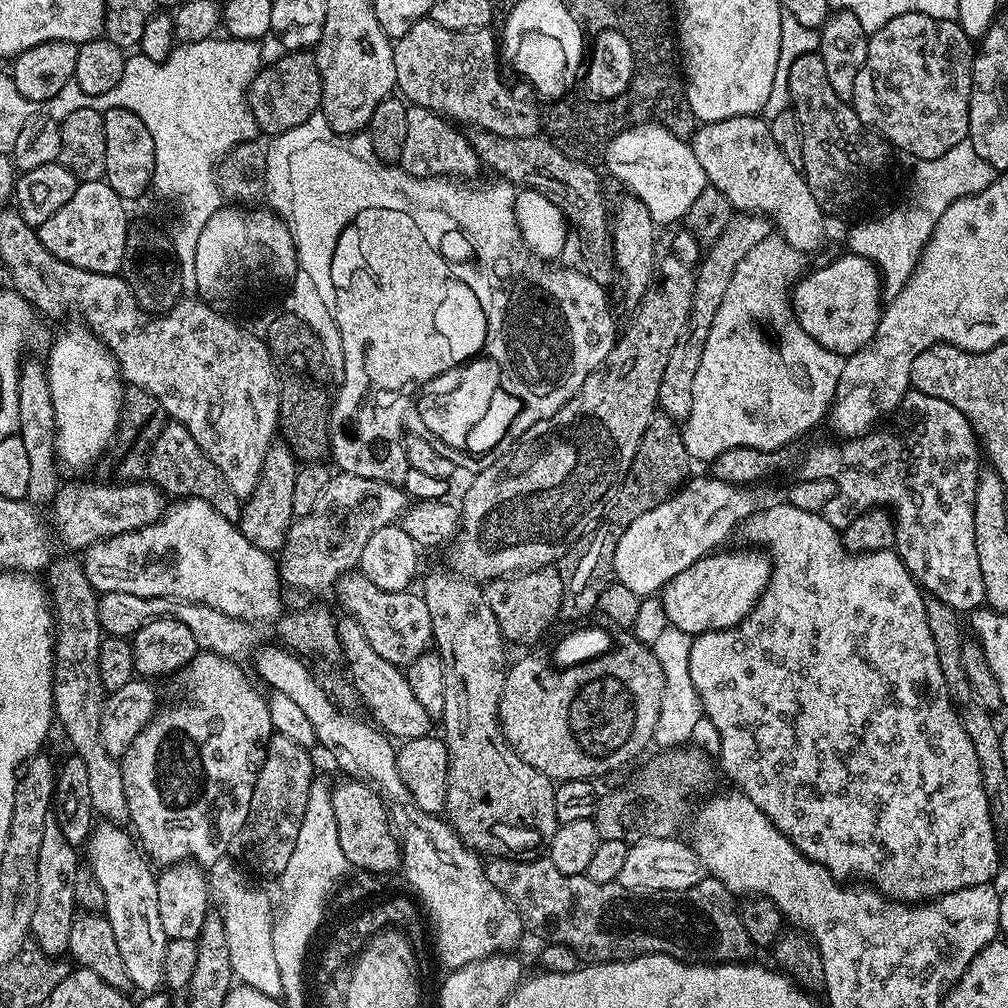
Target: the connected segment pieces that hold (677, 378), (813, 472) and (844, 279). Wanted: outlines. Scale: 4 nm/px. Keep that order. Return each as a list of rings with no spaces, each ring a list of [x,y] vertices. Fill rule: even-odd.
[[[764,214],[733,215],[730,226],[715,242],[707,245],[704,261],[695,269],[696,285],[694,298],[690,306],[690,318],[686,330],[674,342],[674,350],[670,350],[670,362],[666,362],[666,370],[662,370],[662,386],[658,386],[658,408],[663,415],[673,422],[683,422],[690,414],[690,402],[694,390],[694,374],[698,374],[698,366],[702,363],[702,350],[706,350],[706,338],[710,338],[710,326],[714,326],[714,317],[718,315],[718,306],[722,306],[722,298],[726,298],[726,286],[730,286],[730,278],[734,278],[734,270],[738,270],[738,262],[758,246],[767,236],[773,235],[774,228],[769,217]]]
[[[909,390],[904,393],[899,408],[896,409],[890,422],[883,426],[877,427],[871,432],[867,432],[864,436],[853,436],[845,439],[840,444],[824,444],[817,452],[812,452],[800,464],[799,479],[813,480],[819,476],[830,478],[836,484],[836,497],[830,502],[830,506],[826,506],[822,515],[829,520],[838,530],[843,530],[856,516],[860,516],[869,509],[887,506],[894,513],[894,525],[896,529],[896,543],[894,550],[900,556],[901,562],[906,566],[906,570],[920,585],[925,593],[937,596],[942,602],[946,602],[948,606],[953,608],[958,614],[971,614],[977,608],[985,607],[986,586],[982,582],[982,566],[978,566],[978,546],[975,545],[974,538],[974,494],[976,487],[980,481],[982,465],[982,452],[978,447],[978,438],[972,431],[972,424],[964,417],[962,410],[958,410],[954,406],[950,406],[950,402],[942,402],[942,398],[934,398],[930,394],[922,394],[915,390]]]
[[[844,254],[833,264],[828,264],[817,272],[811,272],[809,271],[790,292],[792,311],[796,314],[796,320],[804,333],[814,338],[814,342],[821,344],[826,350],[837,352],[839,356],[850,357],[869,344],[878,330],[882,311],[880,271],[866,257]]]

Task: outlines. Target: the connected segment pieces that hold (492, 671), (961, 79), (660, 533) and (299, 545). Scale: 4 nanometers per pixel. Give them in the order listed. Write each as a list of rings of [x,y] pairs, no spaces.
[[[451,570],[432,572],[424,580],[422,595],[430,610],[432,639],[442,658],[446,674],[446,706],[442,723],[442,739],[448,747],[448,789],[444,812],[449,824],[467,848],[484,858],[502,860],[534,860],[543,857],[554,838],[558,821],[554,814],[553,781],[534,770],[504,741],[500,729],[500,699],[504,692],[505,673],[500,672],[506,641],[500,633],[498,618],[484,597],[483,587]]]
[[[921,12],[898,14],[869,35],[866,62],[854,81],[851,106],[864,127],[879,134],[893,149],[901,148],[917,161],[938,158],[968,138],[973,55],[974,41],[956,20],[930,18]]]
[[[711,474],[700,476],[697,480],[689,479],[686,486],[673,492],[667,500],[662,501],[660,505],[642,514],[627,526],[626,532],[616,544],[613,562],[615,579],[621,584],[630,586],[630,590],[634,590],[634,594],[638,594],[641,598],[659,593],[664,585],[670,582],[670,578],[674,578],[674,574],[682,574],[686,566],[694,566],[694,562],[698,562],[713,550],[719,549],[723,545],[720,543],[735,528],[737,531],[744,521],[760,511],[765,503],[760,490],[756,486],[741,487],[739,484],[727,484]]]
[[[349,472],[333,475],[332,481],[322,490],[322,498],[314,502],[314,510],[310,514],[293,519],[292,525],[284,539],[284,547],[278,556],[278,571],[285,581],[288,580],[296,588],[304,592],[320,592],[323,588],[331,589],[340,577],[353,571],[362,558],[362,550],[366,550],[366,542],[370,542],[373,534],[378,534],[386,526],[397,523],[409,507],[410,500],[403,487],[386,482],[378,482],[370,478],[358,478]]]

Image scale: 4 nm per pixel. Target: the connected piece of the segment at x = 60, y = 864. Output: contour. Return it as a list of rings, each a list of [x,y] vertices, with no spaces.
[[[49,814],[46,818],[46,826],[42,829],[42,843],[38,849],[38,906],[34,906],[34,918],[32,919],[31,939],[35,947],[42,949],[47,956],[63,957],[68,950],[70,942],[70,926],[78,914],[76,899],[74,898],[74,874],[82,866],[82,860],[76,857],[77,845],[66,842],[62,830],[58,830],[58,822],[55,815]]]

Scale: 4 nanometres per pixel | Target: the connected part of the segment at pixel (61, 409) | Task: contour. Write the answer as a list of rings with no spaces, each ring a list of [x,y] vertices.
[[[72,323],[76,324],[55,333],[46,352],[47,377],[56,423],[56,455],[64,468],[91,469],[116,439],[120,405],[126,388],[112,351],[83,323]]]

